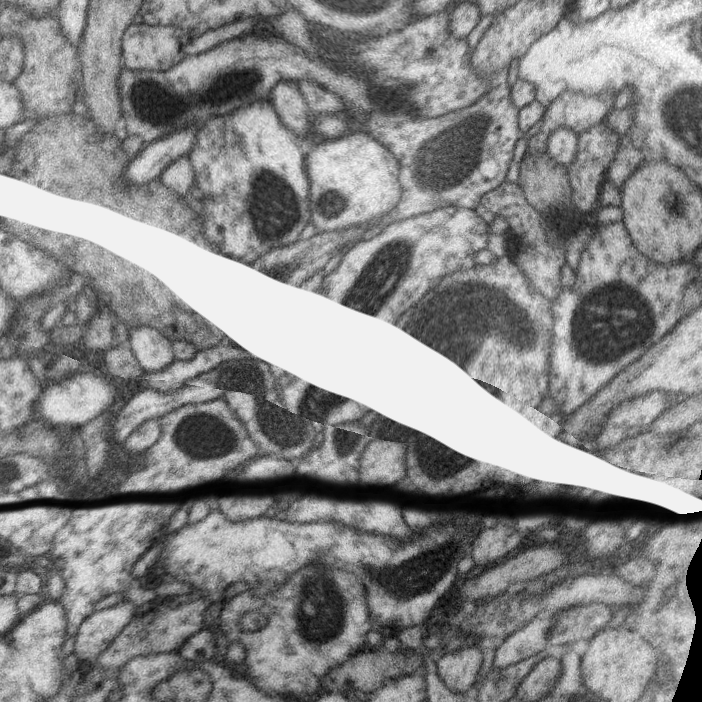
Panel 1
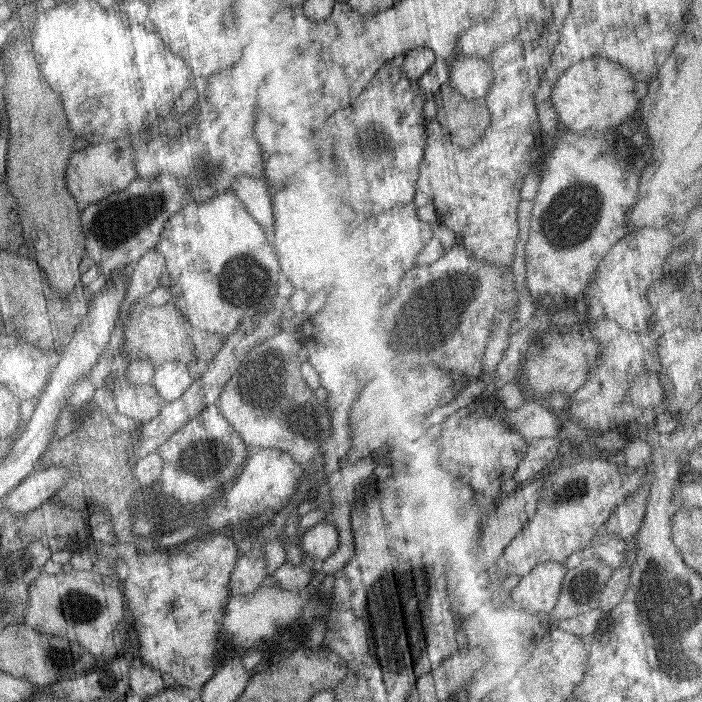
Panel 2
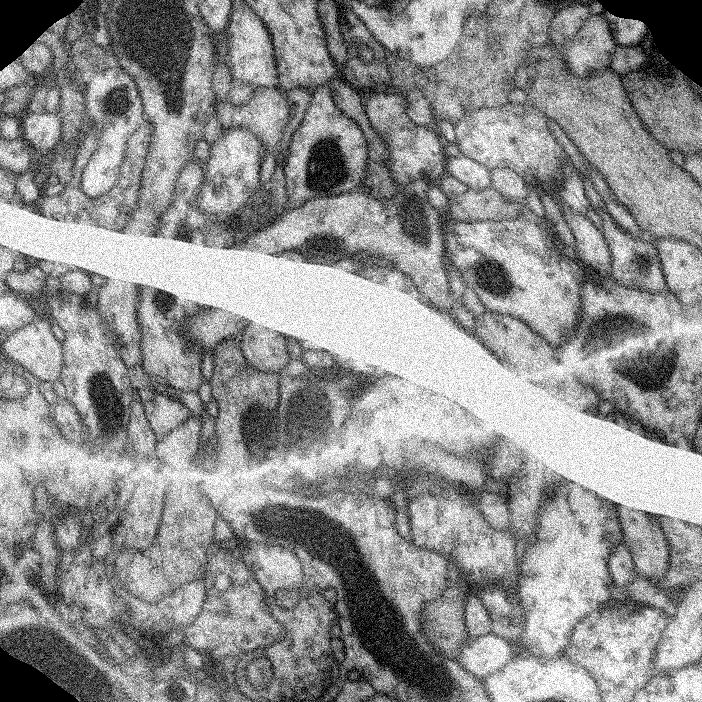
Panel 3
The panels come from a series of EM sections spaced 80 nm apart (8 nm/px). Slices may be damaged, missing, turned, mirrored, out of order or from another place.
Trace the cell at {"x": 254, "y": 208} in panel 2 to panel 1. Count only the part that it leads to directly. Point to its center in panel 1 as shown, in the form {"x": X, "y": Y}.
{"x": 292, "y": 108}

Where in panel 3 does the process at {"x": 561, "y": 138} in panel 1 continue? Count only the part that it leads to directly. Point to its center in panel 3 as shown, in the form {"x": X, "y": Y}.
{"x": 484, "y": 656}

